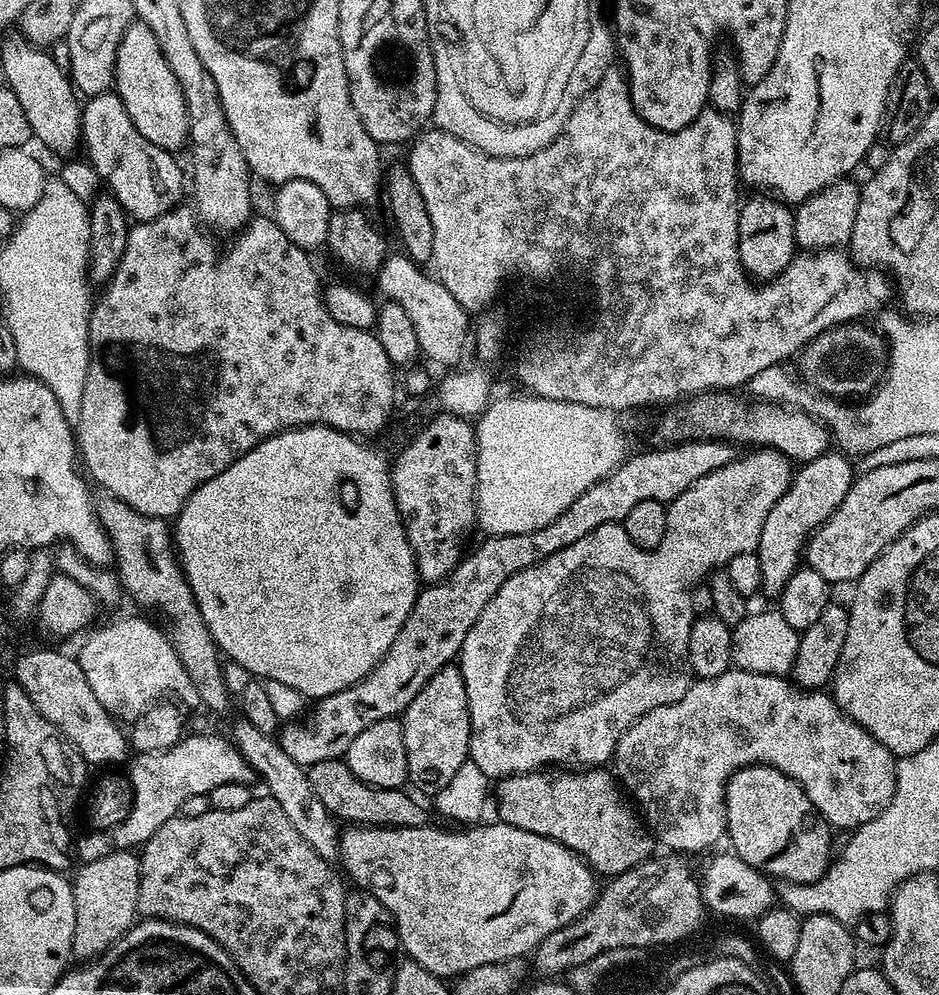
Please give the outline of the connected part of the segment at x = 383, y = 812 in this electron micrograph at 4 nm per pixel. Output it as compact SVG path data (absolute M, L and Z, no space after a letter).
M343 759L327 760L311 765L307 769L308 781L318 794L318 802L326 806L328 813L337 821L352 826L373 828L406 828L416 816L416 804L407 796L404 788L375 788L356 779Z

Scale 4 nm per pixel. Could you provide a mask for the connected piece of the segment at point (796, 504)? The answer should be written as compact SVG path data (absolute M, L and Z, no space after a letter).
M829 450L795 469L791 486L774 502L774 510L770 510L766 522L762 522L762 538L755 554L758 562L762 562L763 595L779 597L786 582L790 582L790 574L801 567L808 537L842 506L842 498L846 498L854 479L851 462L843 451Z

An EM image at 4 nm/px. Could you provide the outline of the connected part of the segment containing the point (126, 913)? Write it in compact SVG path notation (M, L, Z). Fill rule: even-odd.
M132 850L115 852L106 854L106 858L94 858L94 862L83 862L79 867L75 869L76 876L71 877L74 894L72 954L77 961L91 962L137 923L140 858Z

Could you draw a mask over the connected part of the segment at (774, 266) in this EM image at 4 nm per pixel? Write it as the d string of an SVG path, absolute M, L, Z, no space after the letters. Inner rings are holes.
M752 194L740 205L738 254L745 272L756 282L773 280L798 255L794 238L794 212L783 200L771 194Z

